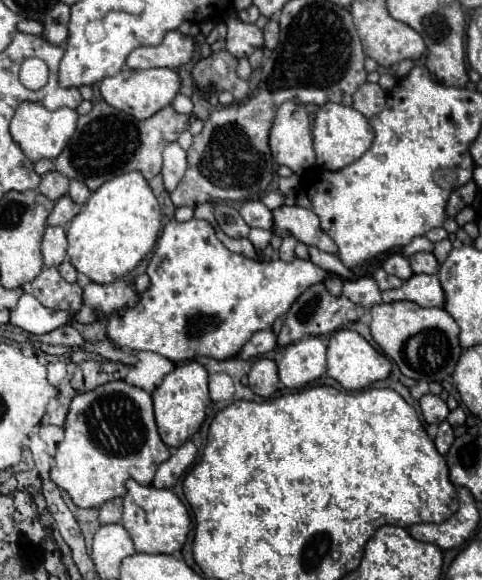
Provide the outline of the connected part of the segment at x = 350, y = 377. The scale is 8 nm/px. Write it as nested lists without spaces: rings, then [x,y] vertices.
[[[337,330],[331,334],[327,342],[327,374],[335,378],[345,390],[363,390],[371,382],[387,378],[389,372],[391,362],[355,330]]]

